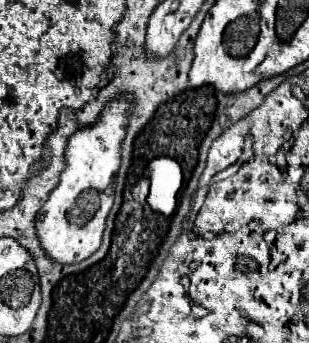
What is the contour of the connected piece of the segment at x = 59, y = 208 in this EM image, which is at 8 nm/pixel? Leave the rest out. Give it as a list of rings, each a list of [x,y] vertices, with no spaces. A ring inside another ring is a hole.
[[[120,92],[102,108],[94,124],[82,126],[70,136],[64,152],[60,182],[50,192],[36,220],[40,246],[50,258],[62,264],[80,262],[94,254],[102,244],[106,216],[114,202],[114,194],[106,194],[106,188],[114,182],[114,176],[122,164],[122,142],[126,138],[126,128],[134,108],[134,94]]]

